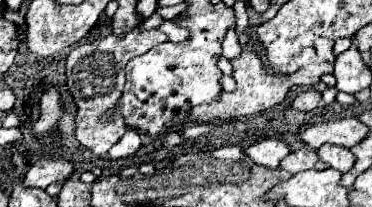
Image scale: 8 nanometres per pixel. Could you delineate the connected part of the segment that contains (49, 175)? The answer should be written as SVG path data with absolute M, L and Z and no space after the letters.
M39 159L29 167L23 185L45 189L55 181L67 179L71 173L73 173L73 165L65 159Z

